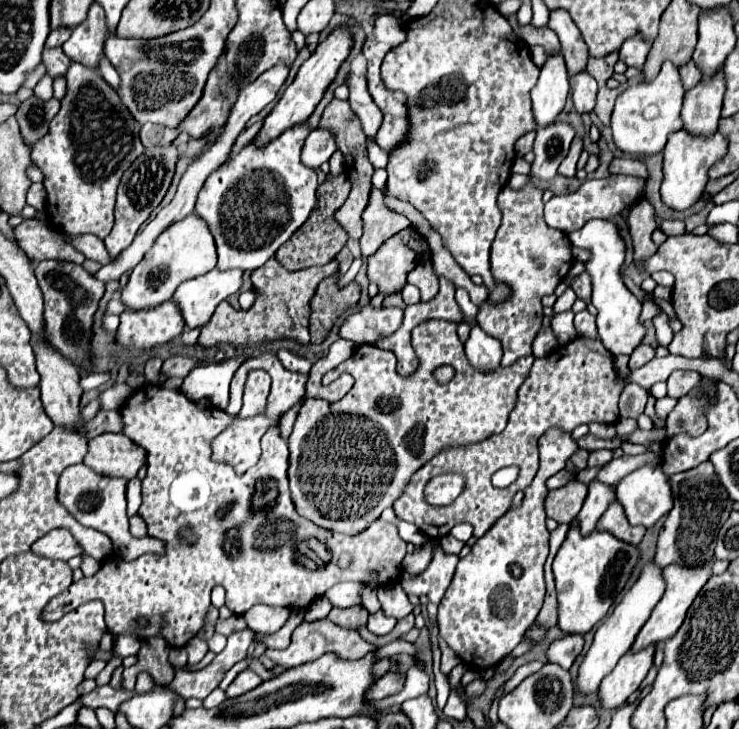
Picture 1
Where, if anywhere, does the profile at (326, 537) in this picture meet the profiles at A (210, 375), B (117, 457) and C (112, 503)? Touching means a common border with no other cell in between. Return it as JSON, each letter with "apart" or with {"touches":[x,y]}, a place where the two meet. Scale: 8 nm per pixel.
{"A":{"touches":[186,396]},"B":{"touches":[137,444]},"C":{"touches":[145,552]}}

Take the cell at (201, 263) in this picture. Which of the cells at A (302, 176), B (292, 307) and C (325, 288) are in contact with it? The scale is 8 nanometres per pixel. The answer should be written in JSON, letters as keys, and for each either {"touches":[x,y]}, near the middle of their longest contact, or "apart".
{"A":{"touches":[211,233]},"B":"apart","C":"apart"}

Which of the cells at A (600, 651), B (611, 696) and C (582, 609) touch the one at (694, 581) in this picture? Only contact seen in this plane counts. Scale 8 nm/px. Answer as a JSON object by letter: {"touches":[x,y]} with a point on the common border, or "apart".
{"A":{"touches":[653,608]},"B":{"touches":[643,648]},"C":"apart"}

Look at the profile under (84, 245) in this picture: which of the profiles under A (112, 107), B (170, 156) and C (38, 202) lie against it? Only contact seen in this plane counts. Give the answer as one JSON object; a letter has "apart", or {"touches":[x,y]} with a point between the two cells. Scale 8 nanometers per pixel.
{"A":{"touches":[86,234]},"B":{"touches":[107,250]},"C":"apart"}

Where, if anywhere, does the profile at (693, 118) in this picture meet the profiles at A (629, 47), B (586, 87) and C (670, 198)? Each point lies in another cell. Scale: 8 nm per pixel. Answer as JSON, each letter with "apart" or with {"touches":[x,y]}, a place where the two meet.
{"A":"apart","B":"apart","C":{"touches":[698,135]}}

